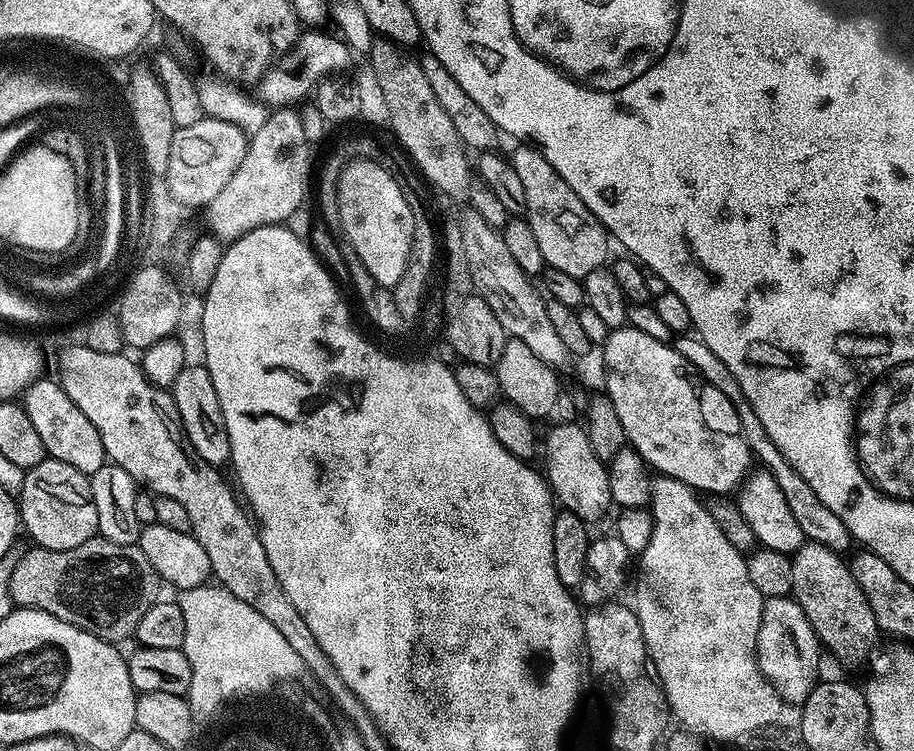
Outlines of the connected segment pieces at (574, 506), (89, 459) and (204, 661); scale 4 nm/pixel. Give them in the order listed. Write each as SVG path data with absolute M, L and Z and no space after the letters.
M556 422L549 427L547 436L542 440L543 471L559 507L563 511L573 512L586 522L593 522L602 519L608 508L613 507L608 469L605 461L594 454L594 446L590 446L587 431L578 425L576 422Z
M55 379L33 381L23 390L22 403L26 414L30 414L30 422L34 422L38 429L42 446L49 457L69 463L87 474L97 472L105 464L104 447L98 430L94 430L90 418L86 418L86 414L82 414L82 410L70 402L66 390L62 390Z
M201 586L180 592L178 603L182 610L182 618L186 618L186 638L184 639L184 653L190 662L190 690L186 697L193 711L200 717L213 717L211 711L216 703L224 700L224 697L232 696L232 693L249 692L252 689L266 688L272 684L272 680L280 677L292 676L300 668L300 661L288 644L280 639L280 635L273 631L270 622L254 606L246 606L242 598L234 598L226 589L219 586Z

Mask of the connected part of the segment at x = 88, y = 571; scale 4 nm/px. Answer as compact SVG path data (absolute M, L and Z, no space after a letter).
M95 535L92 540L84 542L80 546L76 546L70 550L50 550L39 548L37 546L30 547L29 552L19 553L14 570L10 574L10 598L13 605L17 608L37 608L46 614L54 614L54 618L62 618L62 622L70 622L74 626L78 626L82 630L86 630L90 634L94 634L98 638L109 642L121 642L133 635L138 626L138 622L142 618L142 614L146 614L146 610L150 610L150 606L161 599L162 581L160 576L154 570L154 566L150 566L150 558L146 558L146 554L142 554L142 550L136 544L119 544L118 542L110 542L105 536Z

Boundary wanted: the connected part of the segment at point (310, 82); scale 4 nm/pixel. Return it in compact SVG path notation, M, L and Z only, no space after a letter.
M308 30L300 37L299 44L283 57L284 65L274 66L269 69L267 75L264 76L262 81L262 89L264 88L264 96L272 103L272 106L296 106L301 102L307 101L309 97L315 93L317 84L329 79L329 77L336 78L344 72L352 64L354 53L339 35L328 32L316 32L320 30Z

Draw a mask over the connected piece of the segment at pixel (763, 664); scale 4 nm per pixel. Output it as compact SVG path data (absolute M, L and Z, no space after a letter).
M792 596L767 597L756 643L757 663L764 676L776 687L781 699L789 705L803 705L806 697L816 688L821 679L820 652L822 645L814 626L810 626L810 618L806 618L796 599Z

